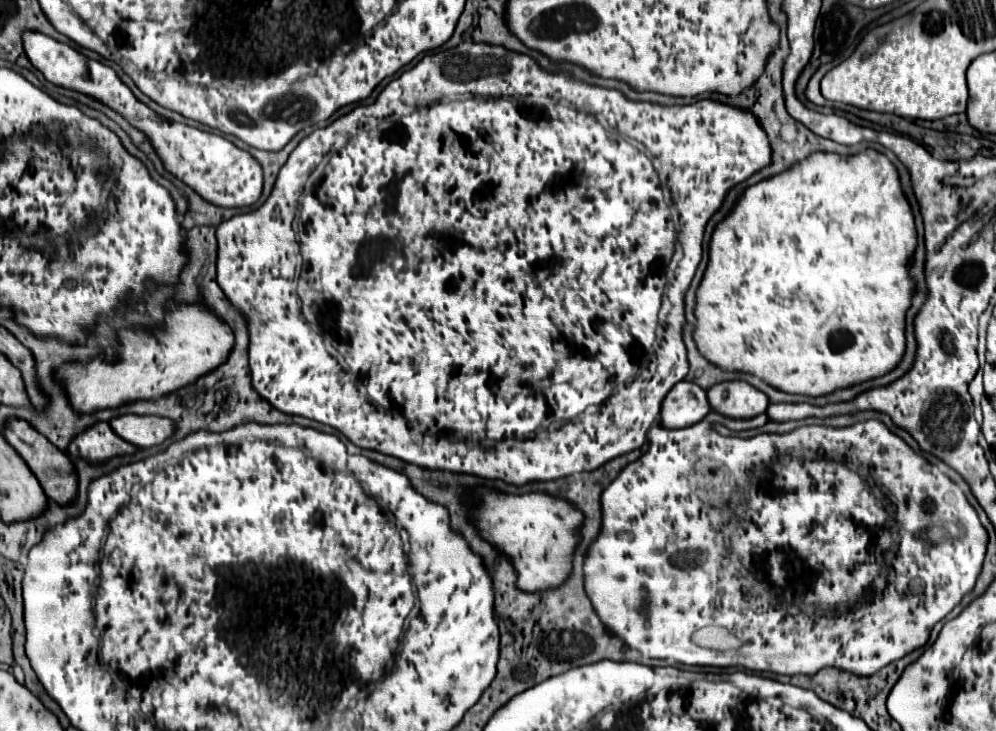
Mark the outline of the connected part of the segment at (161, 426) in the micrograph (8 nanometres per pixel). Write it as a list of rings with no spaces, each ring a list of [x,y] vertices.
[[[126,414],[126,416],[114,418],[110,422],[110,426],[118,436],[122,436],[124,440],[128,440],[130,444],[136,444],[140,448],[158,446],[176,432],[174,420],[160,418],[160,416]]]

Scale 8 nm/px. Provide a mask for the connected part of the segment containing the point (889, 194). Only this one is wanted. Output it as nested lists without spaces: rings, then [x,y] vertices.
[[[866,148],[864,152],[850,156],[834,152],[816,152],[808,156],[808,160],[794,164],[788,172],[782,172],[782,176],[772,176],[754,186],[748,186],[732,206],[730,214],[716,224],[708,246],[708,256],[710,256],[708,266],[696,290],[696,308],[694,308],[696,346],[700,348],[700,352],[704,352],[706,360],[712,360],[712,364],[720,364],[720,368],[724,370],[748,372],[780,392],[804,394],[812,398],[826,396],[832,394],[834,390],[850,388],[866,380],[884,376],[900,364],[906,350],[906,336],[904,336],[906,312],[912,306],[912,296],[916,290],[916,282],[910,278],[910,266],[916,244],[918,238],[916,238],[914,214],[908,204],[908,198],[904,196],[898,170],[888,160],[888,156],[872,148]]]

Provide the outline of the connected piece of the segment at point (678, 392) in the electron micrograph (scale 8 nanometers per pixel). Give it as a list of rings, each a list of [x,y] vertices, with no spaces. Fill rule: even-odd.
[[[678,382],[662,400],[658,424],[664,428],[686,428],[700,422],[710,406],[706,392],[694,382]]]

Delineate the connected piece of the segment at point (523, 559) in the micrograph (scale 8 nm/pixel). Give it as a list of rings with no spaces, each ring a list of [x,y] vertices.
[[[480,492],[480,512],[476,512],[476,526],[484,540],[492,540],[500,552],[512,556],[516,564],[516,586],[524,592],[538,592],[548,588],[560,588],[560,584],[572,572],[572,548],[576,540],[576,528],[580,528],[580,512],[556,496],[544,496],[544,492],[528,494],[504,494],[504,492]]]

